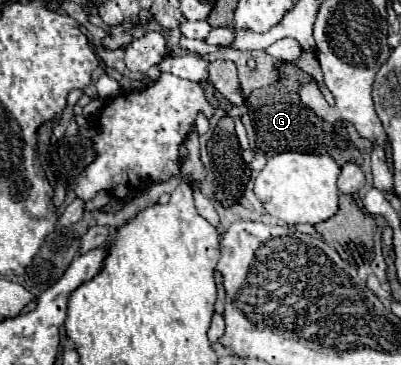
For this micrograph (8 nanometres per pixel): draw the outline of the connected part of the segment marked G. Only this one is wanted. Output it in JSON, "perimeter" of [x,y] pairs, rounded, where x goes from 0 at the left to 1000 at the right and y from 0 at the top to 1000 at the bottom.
{"perimeter":[[[711,170],[696,192],[696,214],[676,236],[631,247],[621,258],[616,301],[621,301],[621,318],[636,345],[641,411],[666,427],[686,427],[696,416],[721,416],[721,411],[766,416],[766,422],[805,422],[810,416],[845,455],[855,455],[860,444],[885,444],[890,455],[900,455],[905,449],[900,416],[875,395],[865,356],[850,345],[805,334],[781,301],[756,290],[746,279],[746,268],[736,268],[736,236],[746,225],[771,225],[771,219],[776,219],[771,203],[751,197],[736,175]]]}

